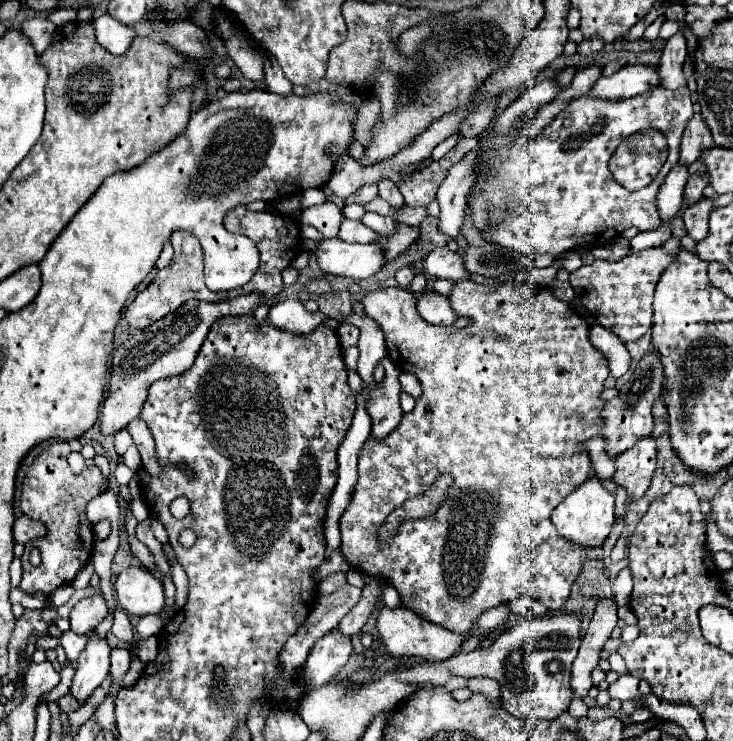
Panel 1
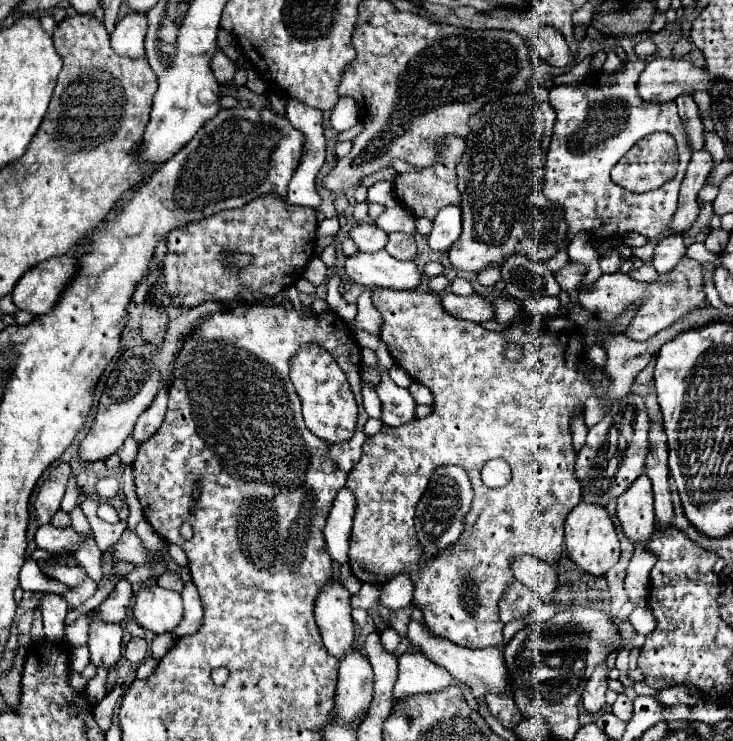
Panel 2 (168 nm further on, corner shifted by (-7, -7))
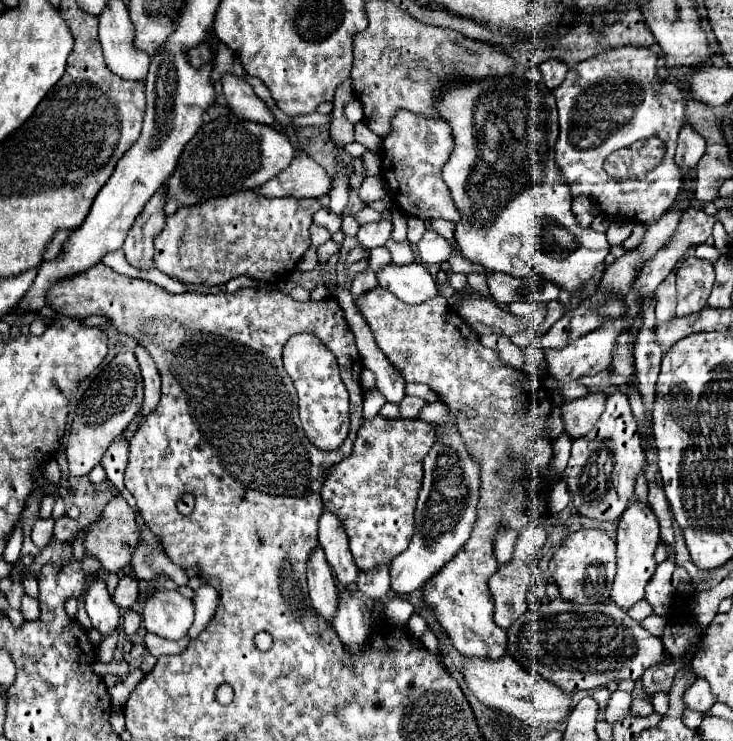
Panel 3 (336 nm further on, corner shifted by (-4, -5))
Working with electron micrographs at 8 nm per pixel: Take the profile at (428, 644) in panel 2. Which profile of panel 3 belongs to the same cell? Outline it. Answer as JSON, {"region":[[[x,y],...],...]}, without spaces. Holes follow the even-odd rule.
{"region":[[[505,655],[499,661],[489,659],[465,659],[463,677],[467,681],[467,687],[471,693],[487,707],[499,709],[513,719],[517,719],[523,725],[545,725],[545,723],[563,723],[567,721],[571,709],[573,709],[573,695],[561,693],[557,685],[545,681],[539,673],[529,673],[527,669],[521,669],[513,657]]]}

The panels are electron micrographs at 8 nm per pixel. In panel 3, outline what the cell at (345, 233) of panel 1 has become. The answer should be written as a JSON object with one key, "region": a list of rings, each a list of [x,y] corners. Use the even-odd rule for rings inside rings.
{"region":[[[381,219],[381,221],[373,221],[373,223],[365,223],[359,227],[359,233],[357,233],[357,239],[363,247],[367,249],[373,249],[373,247],[379,247],[379,245],[385,245],[389,239],[391,239],[391,231],[393,231],[393,225],[389,219]]]}

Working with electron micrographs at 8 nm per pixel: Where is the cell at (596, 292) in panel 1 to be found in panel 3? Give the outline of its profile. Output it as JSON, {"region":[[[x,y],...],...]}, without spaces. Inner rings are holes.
{"region":[[[687,257],[677,269],[677,317],[697,313],[707,305],[715,281],[711,261],[699,257]]]}

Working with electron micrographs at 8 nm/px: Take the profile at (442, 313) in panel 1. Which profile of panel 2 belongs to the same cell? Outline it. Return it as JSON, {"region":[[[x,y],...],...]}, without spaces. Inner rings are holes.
{"region":[[[448,293],[442,297],[442,307],[448,315],[464,321],[474,321],[474,323],[484,323],[492,319],[492,307],[490,303],[480,297],[480,295],[468,295],[460,297],[454,293]]]}

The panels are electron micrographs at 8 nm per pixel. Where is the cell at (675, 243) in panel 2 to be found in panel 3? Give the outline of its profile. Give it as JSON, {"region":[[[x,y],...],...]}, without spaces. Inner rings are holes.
{"region":[[[671,273],[655,291],[657,297],[657,321],[669,323],[675,319],[675,307],[677,307],[677,291],[675,291],[675,273]]]}

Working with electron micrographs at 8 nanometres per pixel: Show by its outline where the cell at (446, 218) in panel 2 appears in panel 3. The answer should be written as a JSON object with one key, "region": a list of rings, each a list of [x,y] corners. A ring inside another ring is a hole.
{"region":[[[425,231],[425,235],[417,243],[417,253],[419,253],[421,263],[439,265],[439,263],[443,263],[443,261],[447,261],[451,257],[453,249],[449,247],[449,243],[439,233]]]}

